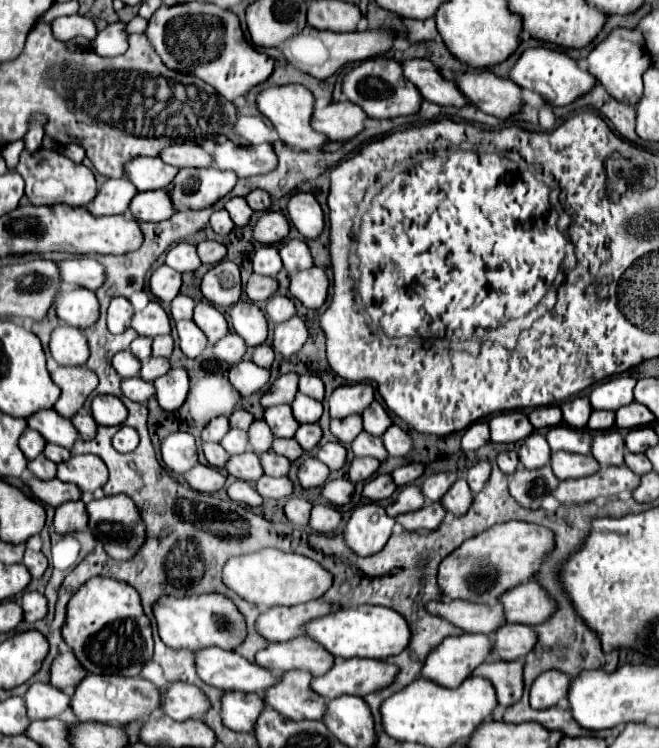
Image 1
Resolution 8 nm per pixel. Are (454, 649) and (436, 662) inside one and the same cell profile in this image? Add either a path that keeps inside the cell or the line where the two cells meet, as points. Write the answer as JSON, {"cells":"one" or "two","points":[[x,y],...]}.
{"cells":"one","points":[[443,667]]}

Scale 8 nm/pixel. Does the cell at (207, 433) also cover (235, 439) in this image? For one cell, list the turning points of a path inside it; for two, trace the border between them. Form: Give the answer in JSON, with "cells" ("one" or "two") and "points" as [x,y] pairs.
{"cells":"two","points":[[220,443],[231,427]]}

